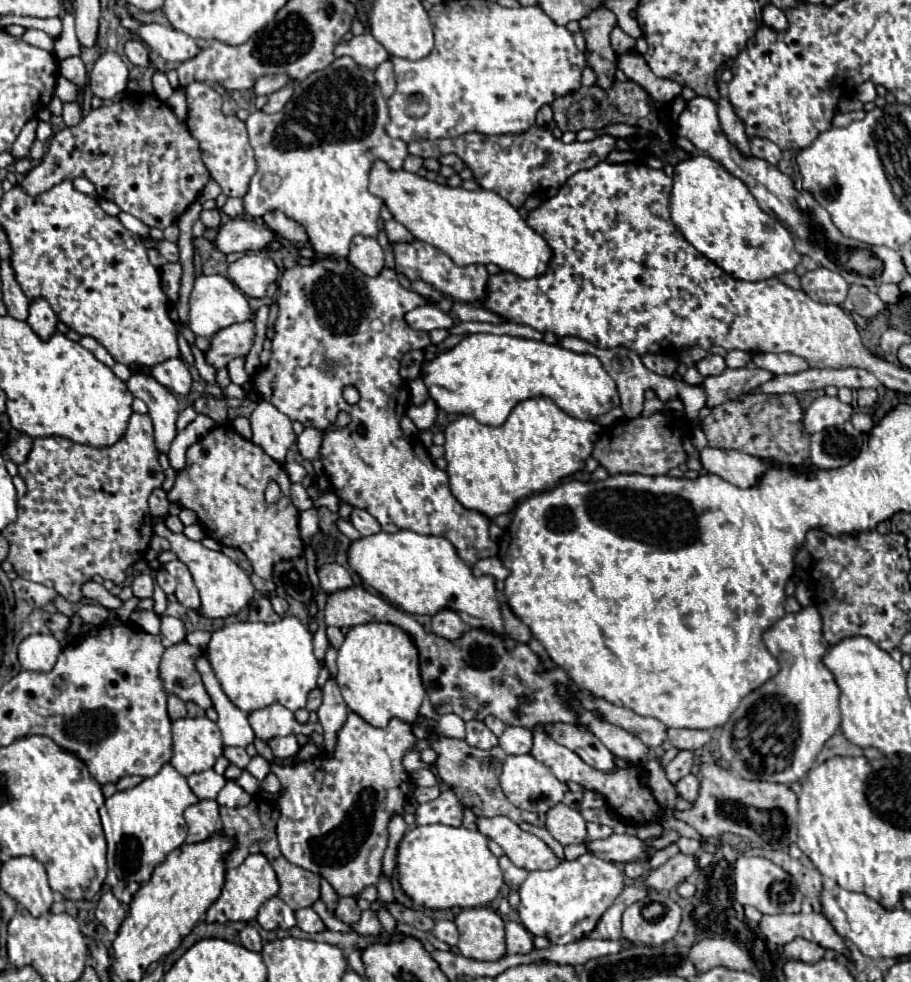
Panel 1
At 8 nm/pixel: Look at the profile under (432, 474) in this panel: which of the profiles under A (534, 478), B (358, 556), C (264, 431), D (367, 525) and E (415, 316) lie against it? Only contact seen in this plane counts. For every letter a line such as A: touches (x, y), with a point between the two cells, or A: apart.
A: touches (459, 501)
B: touches (433, 535)
C: touches (277, 408)
D: touches (371, 515)
E: touches (409, 324)

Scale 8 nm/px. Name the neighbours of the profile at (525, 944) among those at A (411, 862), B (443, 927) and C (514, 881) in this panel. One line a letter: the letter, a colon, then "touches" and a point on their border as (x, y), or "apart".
A: apart
B: apart
C: apart

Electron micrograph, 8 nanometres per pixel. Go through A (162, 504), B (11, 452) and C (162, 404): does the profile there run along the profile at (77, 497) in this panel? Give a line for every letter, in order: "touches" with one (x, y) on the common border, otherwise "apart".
A: touches (148, 501)
B: touches (27, 454)
C: touches (154, 434)

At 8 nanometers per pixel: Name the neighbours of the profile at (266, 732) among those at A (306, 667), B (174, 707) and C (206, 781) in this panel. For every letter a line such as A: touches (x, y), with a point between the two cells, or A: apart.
A: touches (269, 705)
B: apart
C: apart

